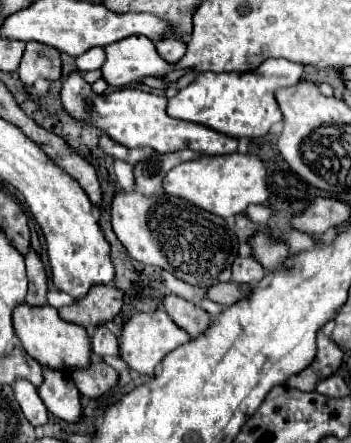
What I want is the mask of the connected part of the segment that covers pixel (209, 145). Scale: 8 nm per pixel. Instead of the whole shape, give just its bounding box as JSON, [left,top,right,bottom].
[61,71,239,155]

